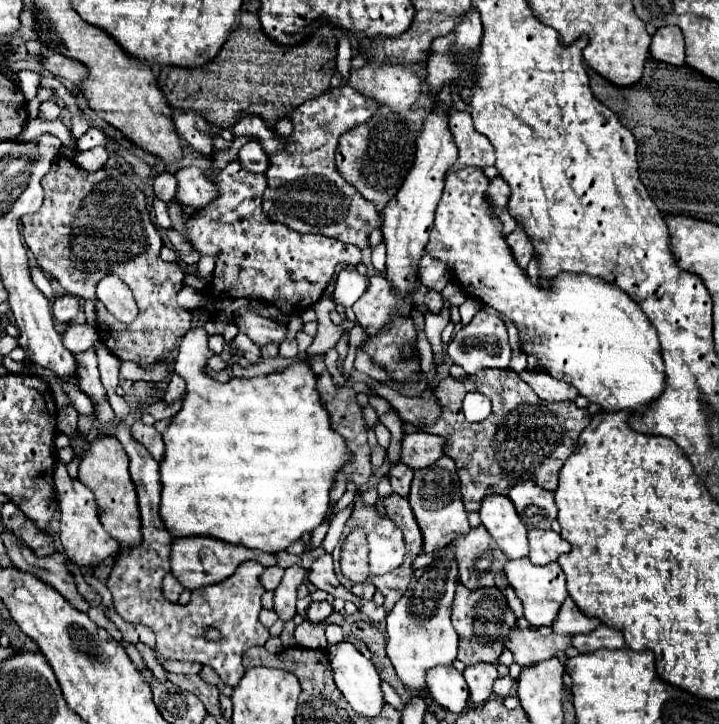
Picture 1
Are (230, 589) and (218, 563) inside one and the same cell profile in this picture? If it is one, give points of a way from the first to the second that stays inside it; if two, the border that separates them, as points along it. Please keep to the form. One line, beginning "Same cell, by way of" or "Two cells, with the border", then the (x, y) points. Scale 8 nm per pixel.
Two cells, with the border (191, 592), (210, 585), (217, 585), (229, 579), (237, 571), (237, 568), (246, 561), (257, 561), (267, 568)

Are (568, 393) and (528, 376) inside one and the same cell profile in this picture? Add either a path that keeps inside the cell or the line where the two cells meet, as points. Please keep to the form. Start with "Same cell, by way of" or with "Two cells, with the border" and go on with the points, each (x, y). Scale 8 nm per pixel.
Same cell, by way of (548, 383)

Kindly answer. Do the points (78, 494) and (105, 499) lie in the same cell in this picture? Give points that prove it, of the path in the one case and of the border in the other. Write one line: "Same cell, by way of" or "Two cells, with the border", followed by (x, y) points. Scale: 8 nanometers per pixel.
Two cells, with the border (78, 478), (78, 481), (88, 487), (94, 494), (100, 523), (106, 530), (106, 533), (109, 533), (112, 539), (118, 541), (121, 548)

